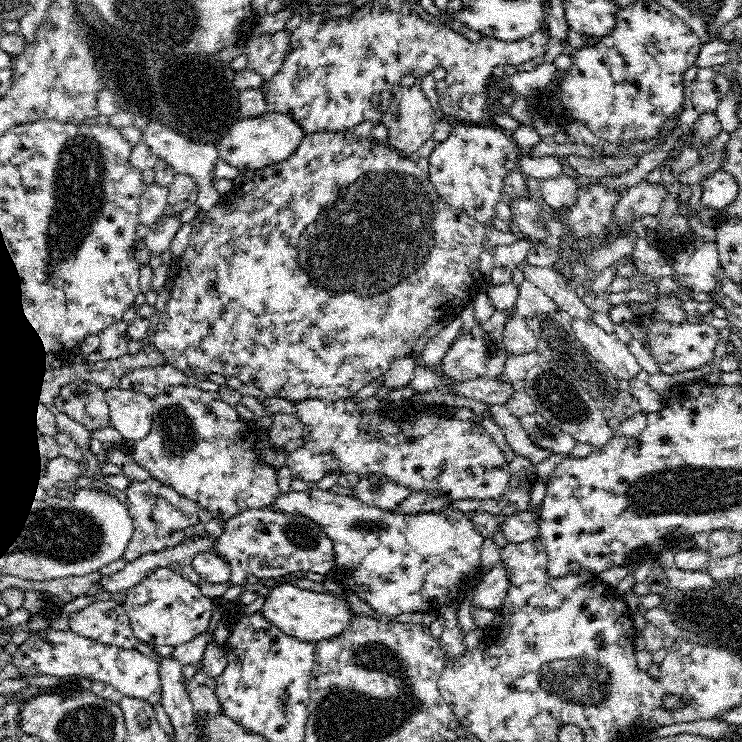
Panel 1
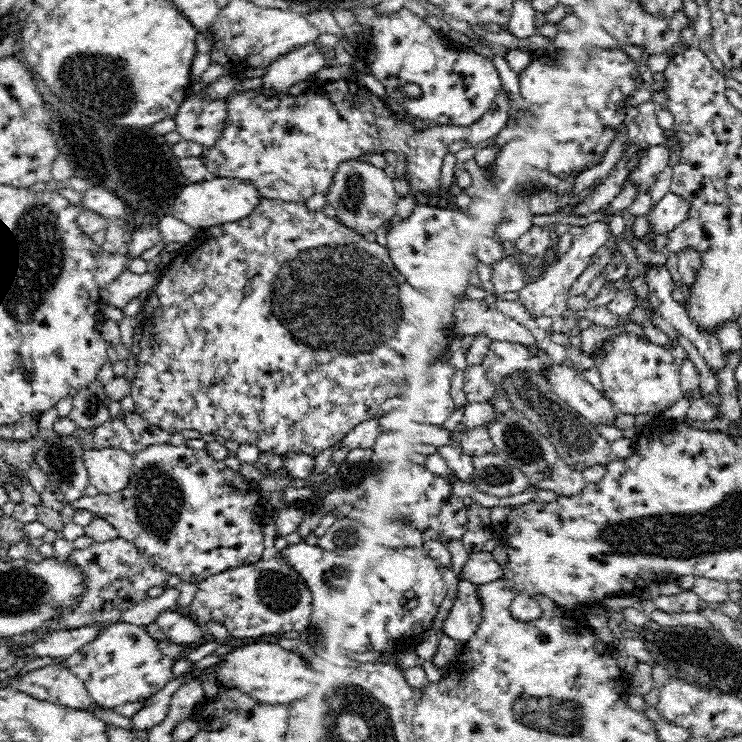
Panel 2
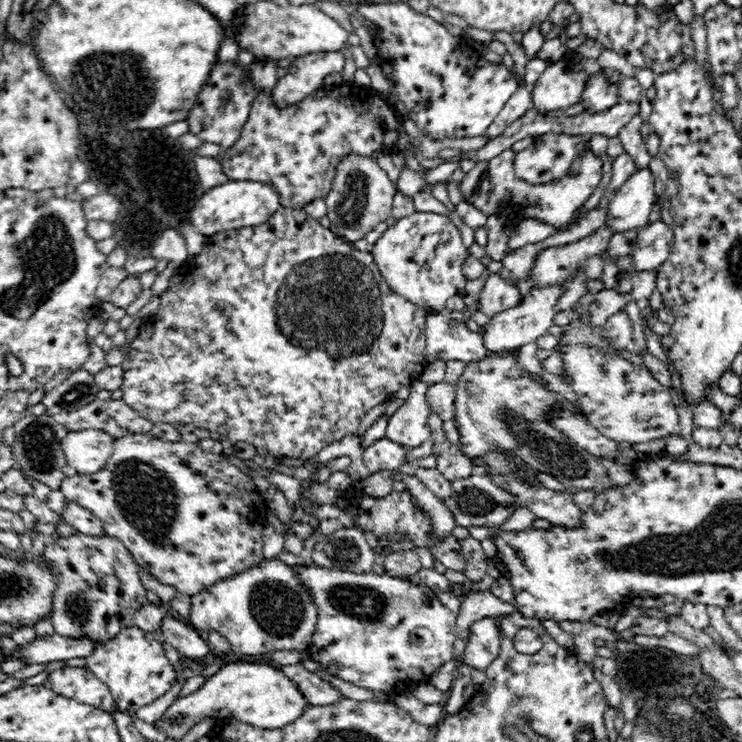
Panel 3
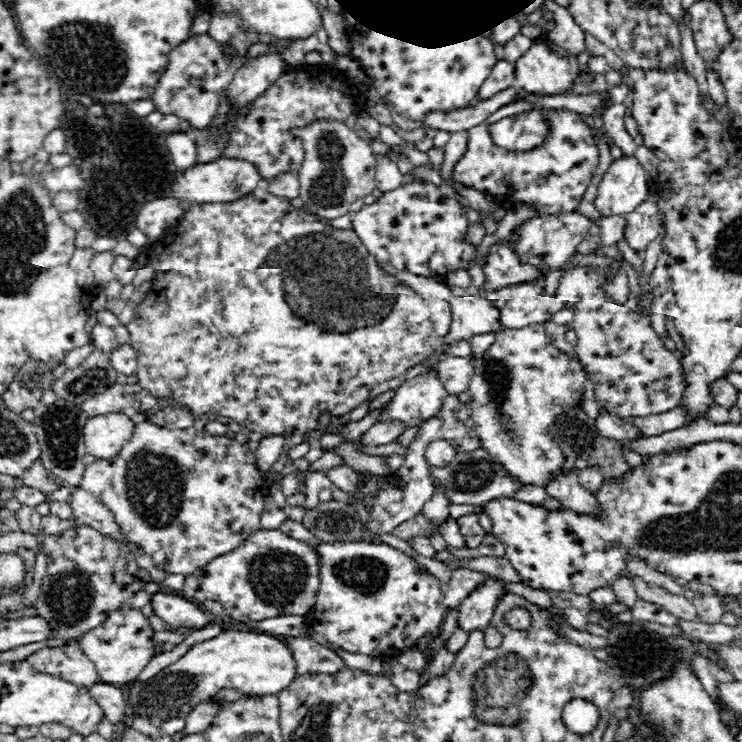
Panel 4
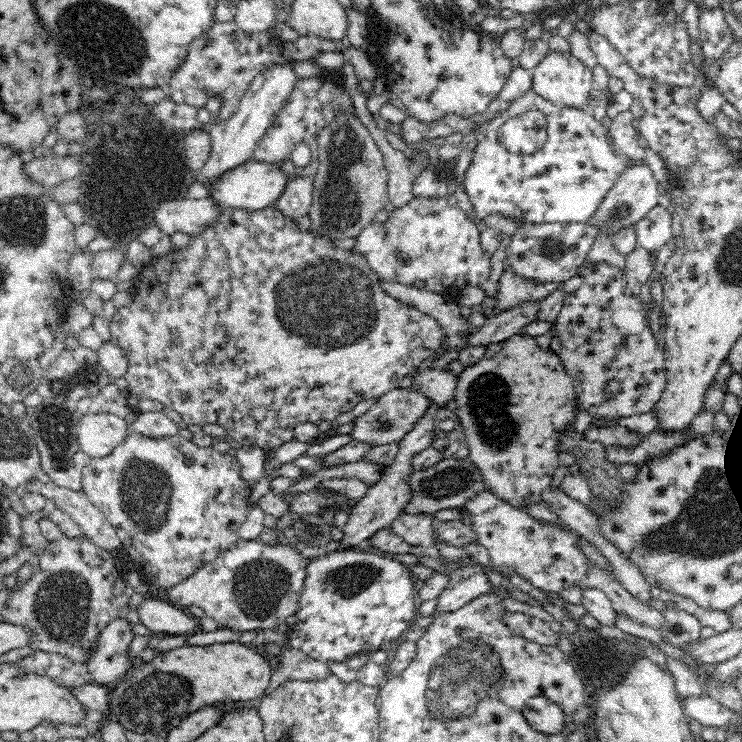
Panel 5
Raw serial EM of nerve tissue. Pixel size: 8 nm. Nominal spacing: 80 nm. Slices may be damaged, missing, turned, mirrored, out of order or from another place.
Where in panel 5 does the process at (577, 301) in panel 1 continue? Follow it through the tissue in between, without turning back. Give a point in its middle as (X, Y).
(456, 328)

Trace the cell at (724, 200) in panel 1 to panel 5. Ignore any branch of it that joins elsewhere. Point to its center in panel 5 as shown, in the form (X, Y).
(654, 230)

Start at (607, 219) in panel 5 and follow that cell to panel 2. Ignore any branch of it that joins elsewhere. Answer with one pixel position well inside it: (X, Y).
(655, 159)

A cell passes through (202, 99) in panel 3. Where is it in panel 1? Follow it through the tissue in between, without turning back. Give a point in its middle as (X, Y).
(268, 53)

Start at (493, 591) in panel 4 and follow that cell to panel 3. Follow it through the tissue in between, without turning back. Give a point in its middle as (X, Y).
(484, 643)

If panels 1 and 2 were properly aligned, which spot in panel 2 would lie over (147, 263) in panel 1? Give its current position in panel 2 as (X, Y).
(111, 325)

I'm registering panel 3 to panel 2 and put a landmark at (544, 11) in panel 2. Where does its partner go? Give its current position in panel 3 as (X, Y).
(554, 14)

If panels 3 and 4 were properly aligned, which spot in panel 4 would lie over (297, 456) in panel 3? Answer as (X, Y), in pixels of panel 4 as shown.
(296, 434)

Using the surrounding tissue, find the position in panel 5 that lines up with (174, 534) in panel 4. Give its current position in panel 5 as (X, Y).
(162, 541)

